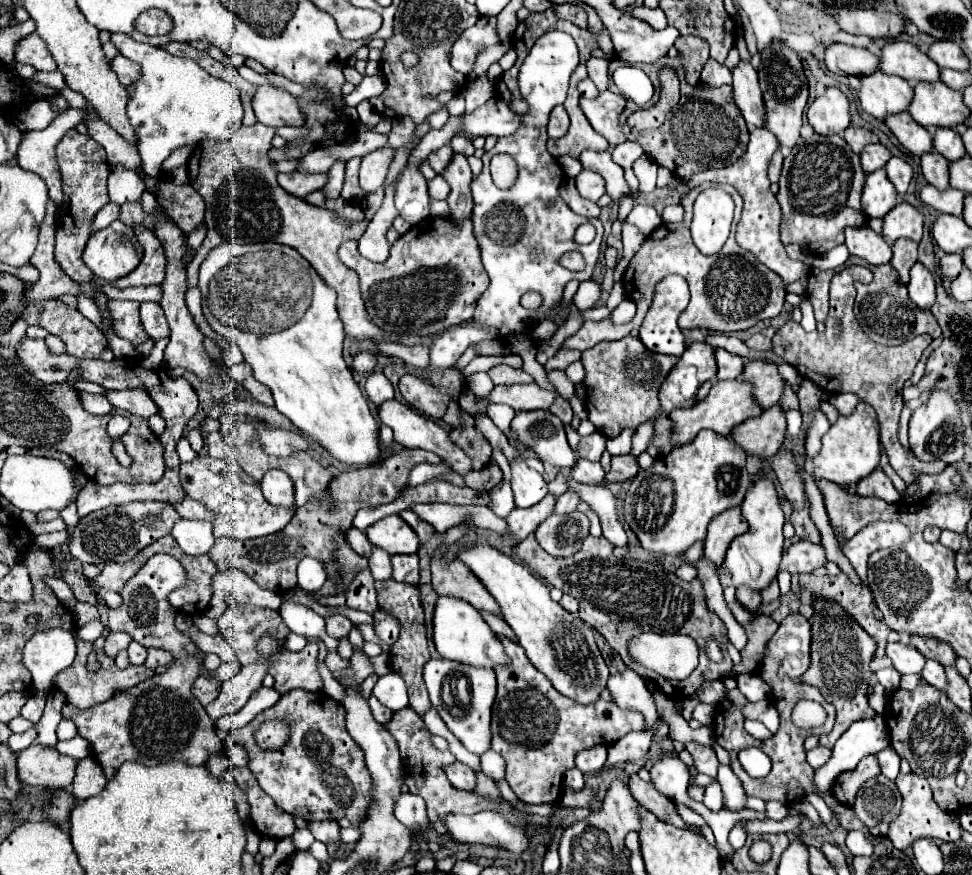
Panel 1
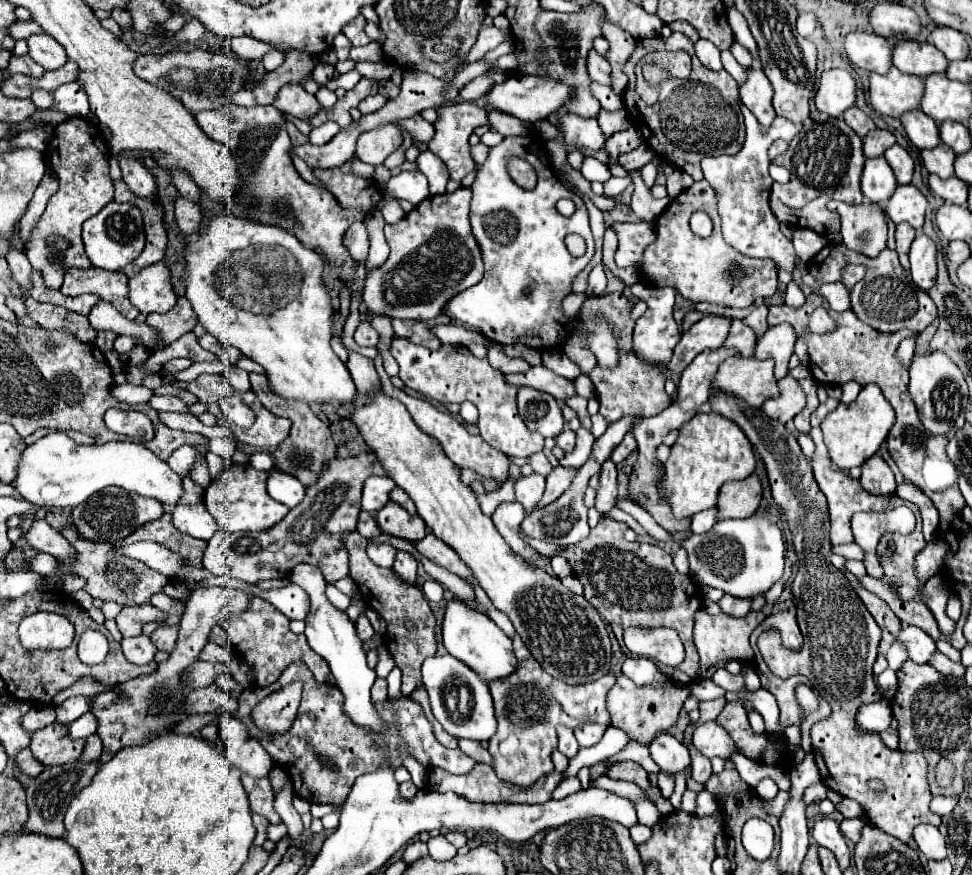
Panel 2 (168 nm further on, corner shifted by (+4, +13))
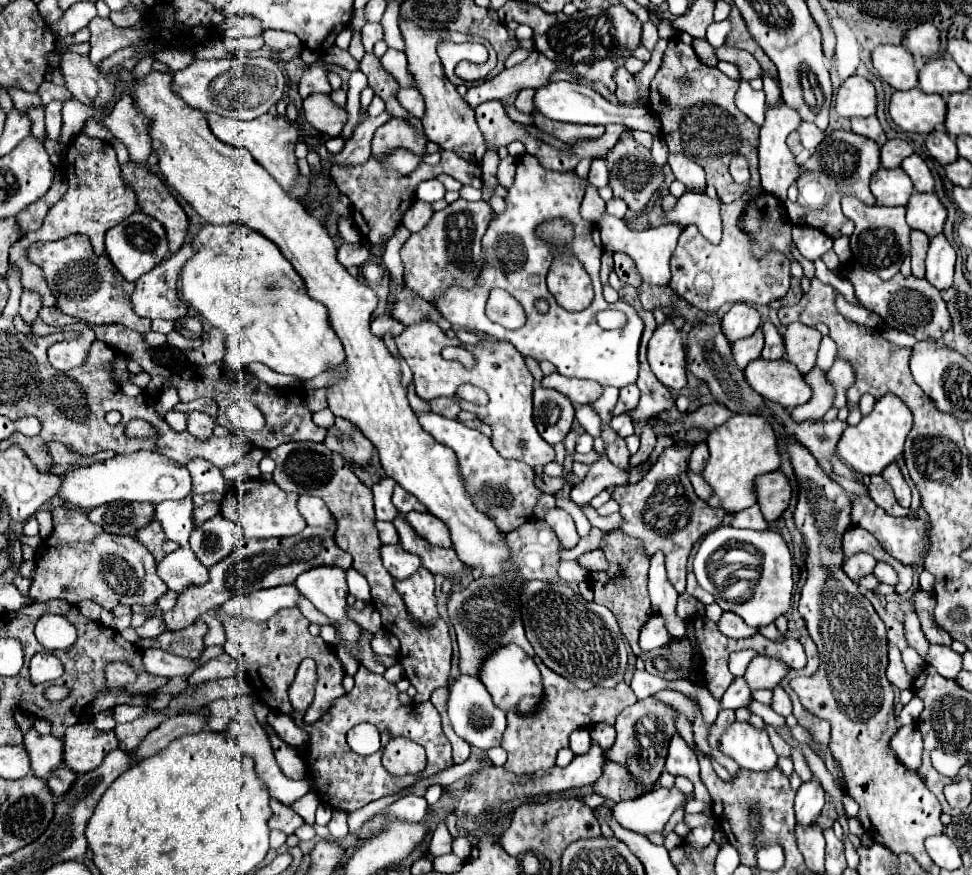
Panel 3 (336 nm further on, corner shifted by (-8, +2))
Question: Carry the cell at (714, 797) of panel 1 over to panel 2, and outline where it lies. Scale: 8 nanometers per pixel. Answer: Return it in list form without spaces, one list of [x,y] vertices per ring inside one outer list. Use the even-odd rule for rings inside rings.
[[[706,789],[698,793],[698,803],[696,803],[696,817],[710,817],[718,811],[718,801],[714,799],[712,793],[708,793]]]

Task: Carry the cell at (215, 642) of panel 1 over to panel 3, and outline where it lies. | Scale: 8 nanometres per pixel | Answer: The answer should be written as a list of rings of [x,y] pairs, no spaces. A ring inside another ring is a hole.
[[[210,614],[210,616],[202,616],[204,622],[208,622],[208,632],[204,636],[204,644],[206,646],[224,646],[226,644],[226,632],[224,626]]]

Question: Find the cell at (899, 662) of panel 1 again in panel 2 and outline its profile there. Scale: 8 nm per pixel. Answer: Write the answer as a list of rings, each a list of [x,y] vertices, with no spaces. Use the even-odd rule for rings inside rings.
[[[904,625],[902,631],[898,633],[898,639],[906,645],[908,655],[914,663],[928,663],[932,655],[938,651],[936,641],[912,625]]]

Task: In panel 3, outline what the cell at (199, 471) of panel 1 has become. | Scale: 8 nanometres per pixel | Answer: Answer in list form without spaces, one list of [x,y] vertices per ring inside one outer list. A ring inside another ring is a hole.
[[[248,480],[238,486],[240,492],[240,508],[236,516],[236,524],[240,524],[244,538],[284,538],[300,534],[306,528],[304,518],[296,510],[298,494],[284,492],[276,482],[266,480]]]

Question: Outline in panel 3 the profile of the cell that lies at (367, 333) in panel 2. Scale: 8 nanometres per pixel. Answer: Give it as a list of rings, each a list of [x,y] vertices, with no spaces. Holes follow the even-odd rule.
[[[380,316],[380,318],[376,318],[374,322],[372,322],[372,334],[374,336],[378,336],[378,338],[382,338],[384,334],[392,334],[394,338],[400,334],[404,330],[404,326],[400,324],[400,322],[396,322],[394,318],[390,318],[390,316]]]

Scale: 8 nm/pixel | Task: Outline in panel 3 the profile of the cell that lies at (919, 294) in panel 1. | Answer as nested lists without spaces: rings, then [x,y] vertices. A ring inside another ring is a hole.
[[[938,234],[930,240],[928,256],[926,256],[926,280],[936,290],[948,290],[952,286],[956,252],[944,234]]]

